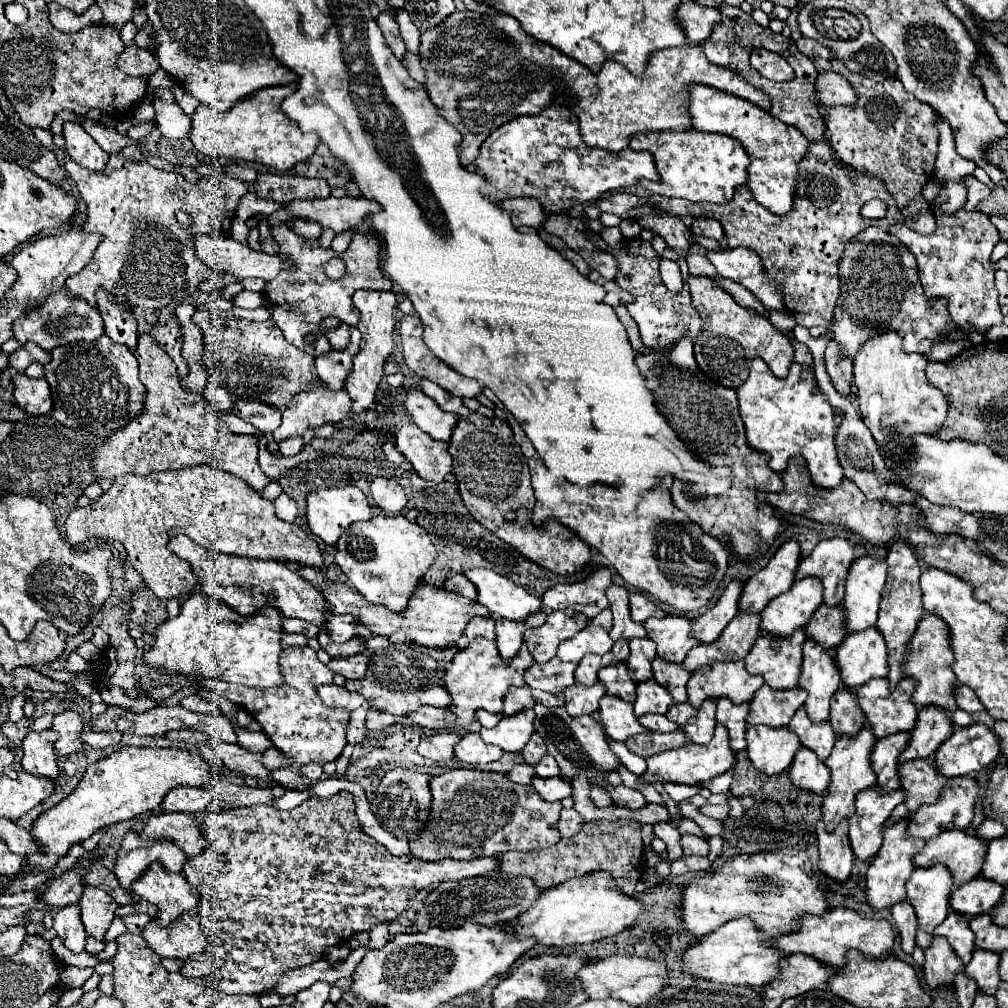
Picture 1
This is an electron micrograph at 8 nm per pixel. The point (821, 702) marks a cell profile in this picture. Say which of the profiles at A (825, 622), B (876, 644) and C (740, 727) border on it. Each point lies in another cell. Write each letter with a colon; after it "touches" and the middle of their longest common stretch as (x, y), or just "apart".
A: touches (821, 644)
B: touches (838, 667)
C: apart

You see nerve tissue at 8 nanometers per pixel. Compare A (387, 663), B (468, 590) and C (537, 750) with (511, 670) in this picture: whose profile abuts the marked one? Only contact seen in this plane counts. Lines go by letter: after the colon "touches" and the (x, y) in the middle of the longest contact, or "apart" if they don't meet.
A: touches (446, 687)
B: apart
C: apart

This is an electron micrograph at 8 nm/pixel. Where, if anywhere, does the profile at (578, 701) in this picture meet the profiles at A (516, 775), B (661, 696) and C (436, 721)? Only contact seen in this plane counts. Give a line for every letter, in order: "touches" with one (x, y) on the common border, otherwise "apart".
A: apart
B: apart
C: apart

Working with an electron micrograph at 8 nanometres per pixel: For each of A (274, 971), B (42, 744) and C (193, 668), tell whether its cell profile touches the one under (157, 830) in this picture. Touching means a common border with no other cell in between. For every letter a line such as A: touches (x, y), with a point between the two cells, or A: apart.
A: touches (202, 836)
B: apart
C: apart

